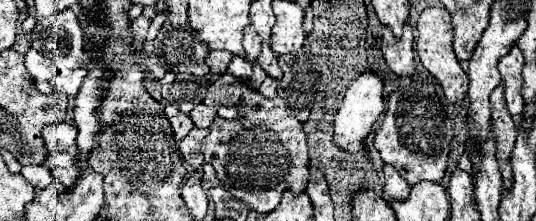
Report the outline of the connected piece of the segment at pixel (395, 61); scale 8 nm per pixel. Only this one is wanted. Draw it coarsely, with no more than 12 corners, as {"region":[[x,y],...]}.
{"region":[[384,28],[382,54],[398,76],[414,74],[412,28],[396,40]]}

